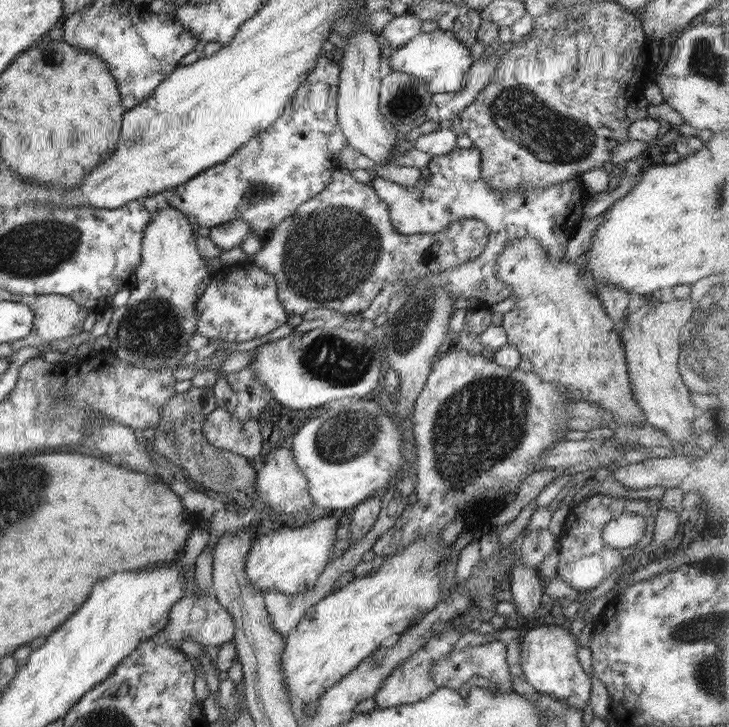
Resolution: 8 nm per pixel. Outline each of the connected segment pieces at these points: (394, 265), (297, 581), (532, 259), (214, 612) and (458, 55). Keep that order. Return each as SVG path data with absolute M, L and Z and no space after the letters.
M337 168L332 171L327 187L280 222L262 242L263 248L248 256L247 263L274 276L278 298L289 315L303 315L307 310L318 308L343 314L363 313L387 284L397 280L419 284L436 274L464 265L482 254L488 239L488 225L468 218L455 220L435 234L405 235L398 232L392 224L388 204L376 194L372 185L358 182L350 169Z
M326 516L313 521L307 520L301 525L274 528L264 536L257 536L245 564L249 581L261 591L268 588L289 595L311 591L333 554L332 545L340 526L338 524L336 516Z
M516 237L497 256L495 277L512 287L515 305L504 314L502 326L508 343L531 360L533 371L543 380L556 383L571 400L598 403L608 409L613 421L646 425L646 415L630 388L623 341L602 301L585 287L574 260L551 259L534 239Z
M210 590L208 594L199 598L193 594L188 594L185 598L180 599L178 604L174 604L170 610L169 621L158 634L157 640L163 641L169 646L180 648L184 638L190 638L190 640L198 642L205 649L213 652L222 644L232 640L233 634L234 619L232 615L218 603L214 591Z
M436 29L434 32L422 32L402 48L393 50L388 58L388 64L392 71L404 72L421 79L432 94L438 94L461 90L474 60L471 58L470 49L464 47L452 33Z

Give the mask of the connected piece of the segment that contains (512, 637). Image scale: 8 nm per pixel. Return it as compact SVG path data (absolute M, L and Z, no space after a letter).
M459 626L442 634L432 635L416 652L412 653L412 656L393 668L392 672L382 681L382 686L373 696L377 706L380 708L397 707L401 704L414 704L416 701L428 698L438 689L431 673L436 661L442 660L445 656L448 656L448 653L454 652L456 649L492 642L494 639L501 640L508 646L510 652L520 652L518 648L521 647L522 635L515 629L498 629L494 635L490 635L489 633L482 634L472 631L470 626Z

